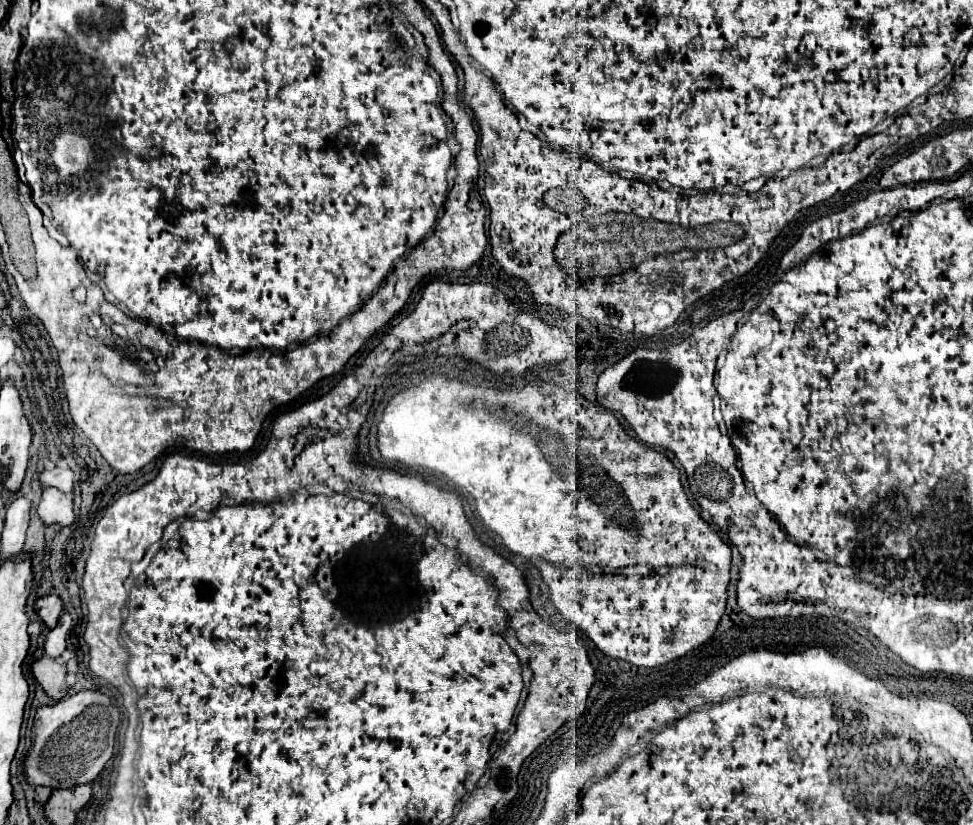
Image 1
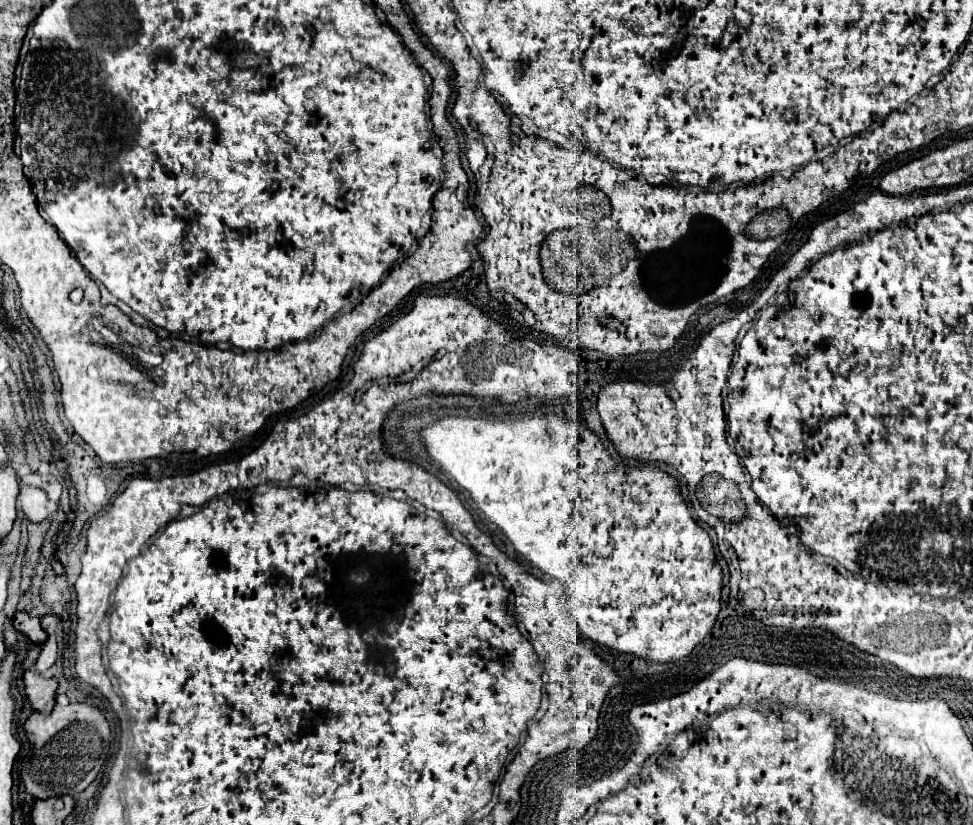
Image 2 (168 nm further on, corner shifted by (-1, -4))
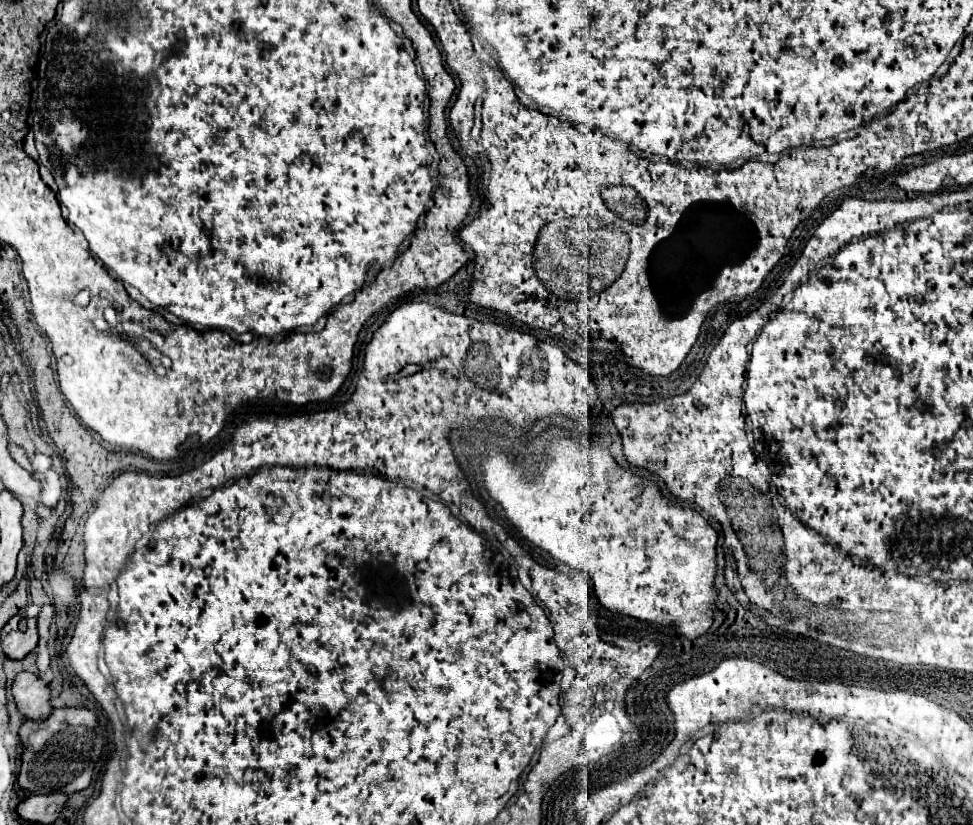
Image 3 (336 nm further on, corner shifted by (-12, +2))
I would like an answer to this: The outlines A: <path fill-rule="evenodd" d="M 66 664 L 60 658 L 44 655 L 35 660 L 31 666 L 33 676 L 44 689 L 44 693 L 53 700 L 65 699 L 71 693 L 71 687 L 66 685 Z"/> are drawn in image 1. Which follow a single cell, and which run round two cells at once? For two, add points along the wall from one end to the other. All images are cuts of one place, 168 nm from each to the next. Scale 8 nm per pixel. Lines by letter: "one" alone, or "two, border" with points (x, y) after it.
A: one

